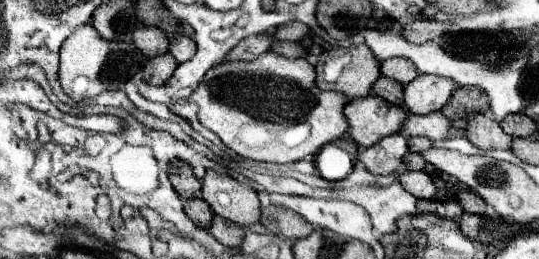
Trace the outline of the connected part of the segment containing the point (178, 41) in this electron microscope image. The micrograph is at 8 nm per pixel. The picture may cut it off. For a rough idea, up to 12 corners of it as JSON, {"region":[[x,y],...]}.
{"region":[[176,35],[168,53],[178,63],[194,57],[198,47],[188,35]]}

